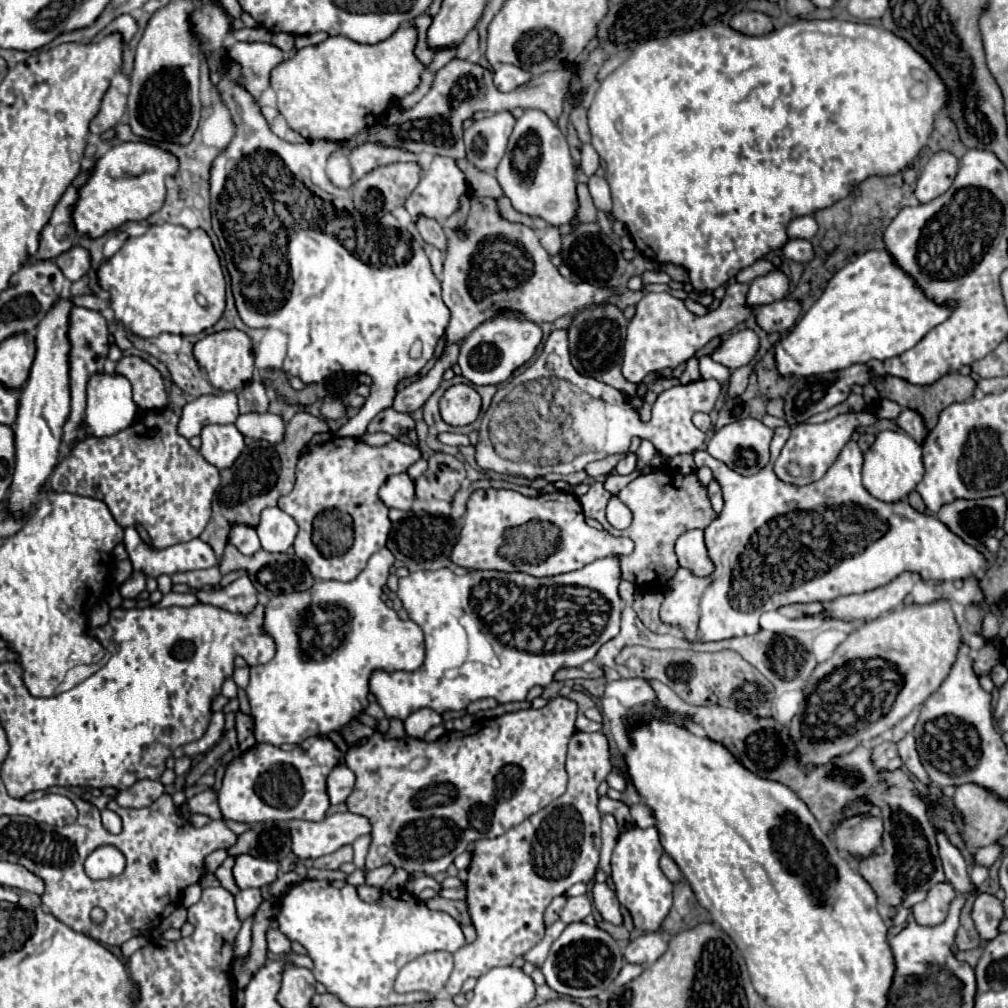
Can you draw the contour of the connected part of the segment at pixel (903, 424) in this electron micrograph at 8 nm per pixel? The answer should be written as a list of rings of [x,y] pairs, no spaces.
[[[904,409],[900,413],[900,417],[896,419],[898,427],[904,429],[916,443],[922,443],[924,437],[926,437],[926,425],[924,425],[924,419],[918,411],[914,409]]]

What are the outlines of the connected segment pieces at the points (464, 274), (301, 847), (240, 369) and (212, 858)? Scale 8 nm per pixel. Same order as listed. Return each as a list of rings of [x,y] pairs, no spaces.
[[[472,199],[464,231],[468,233],[466,239],[460,239],[458,235],[448,239],[444,259],[442,297],[452,313],[446,329],[448,343],[464,339],[480,323],[490,321],[500,313],[518,313],[522,319],[542,325],[588,305],[606,303],[616,293],[612,287],[564,279],[540,245],[536,231],[502,219],[496,209],[496,199]]]
[[[350,811],[328,815],[318,823],[288,821],[288,829],[292,833],[292,851],[300,859],[318,859],[334,853],[372,831],[366,817]]]
[[[228,329],[206,335],[202,341],[194,345],[194,359],[198,367],[202,367],[208,375],[208,381],[220,391],[236,391],[250,383],[254,371],[254,355],[252,355],[252,341],[244,331]]]
[[[218,849],[218,851],[214,851],[212,855],[208,855],[208,859],[206,859],[206,869],[210,871],[210,873],[214,873],[220,865],[222,865],[222,861],[228,857],[228,851],[226,849]]]

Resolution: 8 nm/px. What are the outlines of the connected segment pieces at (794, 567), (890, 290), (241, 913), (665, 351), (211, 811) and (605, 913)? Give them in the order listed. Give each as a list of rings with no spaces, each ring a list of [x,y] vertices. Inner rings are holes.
[[[788,427],[774,429],[770,463],[764,469],[760,469],[756,475],[748,475],[748,477],[728,469],[722,461],[714,459],[708,451],[694,453],[696,467],[712,469],[714,479],[722,489],[724,509],[704,529],[704,543],[710,553],[710,561],[716,567],[712,575],[702,581],[706,587],[698,589],[696,585],[682,585],[680,581],[676,581],[676,575],[674,575],[668,581],[668,589],[664,589],[660,619],[666,625],[684,629],[686,641],[690,643],[722,641],[722,639],[740,637],[740,635],[754,635],[760,631],[758,619],[766,611],[774,611],[790,603],[812,603],[812,601],[828,603],[840,595],[864,593],[890,583],[902,571],[920,573],[922,579],[926,581],[948,581],[948,579],[954,581],[954,579],[966,579],[978,573],[980,569],[984,569],[986,561],[982,553],[976,551],[974,547],[968,547],[968,543],[964,543],[962,539],[956,539],[956,535],[952,535],[952,531],[948,531],[948,527],[944,527],[944,523],[940,523],[936,517],[918,513],[916,509],[910,507],[906,499],[896,503],[884,503],[872,497],[862,485],[862,477],[860,477],[862,451],[856,441],[848,441],[842,447],[842,451],[838,453],[838,459],[824,473],[822,479],[810,485],[800,485],[800,487],[780,481],[772,467],[786,439],[788,439]],[[766,527],[770,527],[770,555],[762,553],[760,559],[756,559],[756,589],[732,589],[734,567],[738,565],[738,557],[752,543],[752,537],[760,535],[760,531]]]
[[[886,249],[866,251],[856,261],[842,267],[826,285],[822,297],[804,313],[794,331],[776,345],[776,367],[782,375],[808,377],[816,373],[838,371],[852,363],[868,363],[870,359],[890,359],[912,349],[930,329],[944,323],[954,311],[952,303],[936,303],[926,291],[898,267]]]
[[[244,889],[244,891],[238,891],[234,895],[234,903],[236,903],[236,915],[240,921],[252,917],[258,909],[258,905],[262,903],[262,895],[260,895],[260,889]]]
[[[730,283],[720,307],[711,310],[704,317],[692,315],[684,303],[670,293],[646,293],[642,301],[636,305],[636,315],[628,323],[628,335],[624,343],[624,365],[622,375],[630,383],[640,383],[648,373],[674,369],[676,365],[688,361],[698,349],[702,349],[710,339],[722,337],[732,331],[736,325],[750,317],[746,307],[746,293],[748,285],[744,283]]]
[[[208,789],[188,799],[188,809],[190,813],[202,813],[202,815],[210,815],[212,819],[222,819],[222,813],[218,807],[218,795],[214,789]]]
[[[606,883],[594,885],[594,907],[600,911],[604,921],[608,921],[612,925],[622,925],[620,903],[616,899],[616,893],[612,889],[608,889]]]

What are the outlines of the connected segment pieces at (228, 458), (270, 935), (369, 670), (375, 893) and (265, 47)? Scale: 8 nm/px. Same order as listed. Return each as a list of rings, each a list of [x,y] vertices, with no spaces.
[[[208,425],[200,437],[200,453],[218,469],[232,467],[244,449],[244,437],[234,425]]]
[[[268,929],[266,941],[268,941],[268,951],[272,951],[272,953],[288,953],[290,951],[290,941],[278,929]]]
[[[384,547],[380,551],[376,551],[370,559],[368,565],[362,569],[362,573],[348,581],[348,583],[338,583],[338,581],[316,581],[308,591],[294,591],[288,595],[278,595],[272,597],[266,603],[266,611],[264,611],[264,623],[262,623],[262,631],[266,635],[270,635],[276,643],[276,655],[266,663],[266,665],[256,665],[252,667],[252,679],[246,687],[248,693],[248,701],[250,701],[250,717],[254,721],[254,737],[258,743],[270,743],[270,745],[284,745],[284,743],[302,743],[308,735],[326,735],[330,731],[342,731],[354,717],[358,717],[366,707],[368,707],[368,681],[370,675],[378,669],[382,671],[416,671],[422,661],[424,661],[424,635],[422,629],[414,623],[414,621],[402,621],[394,609],[390,609],[384,601],[382,601],[382,587],[386,585],[390,567],[394,563],[394,555]]]
[[[360,885],[358,887],[358,897],[366,903],[374,903],[380,899],[380,889],[372,887],[372,885]]]
[[[234,43],[230,47],[232,59],[242,65],[242,83],[260,99],[260,93],[270,85],[272,69],[284,61],[284,53],[272,43]]]

